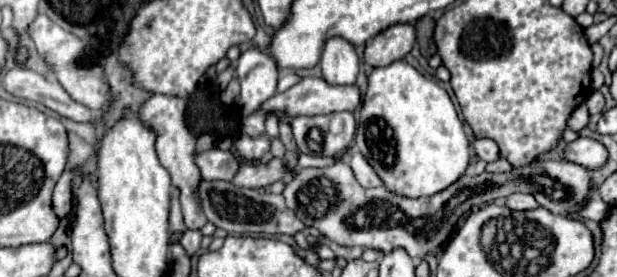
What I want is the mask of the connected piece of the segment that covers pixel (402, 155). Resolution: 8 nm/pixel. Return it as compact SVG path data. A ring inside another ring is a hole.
M404 61L370 73L356 127L356 147L390 193L410 199L430 197L456 183L472 155L448 93Z

